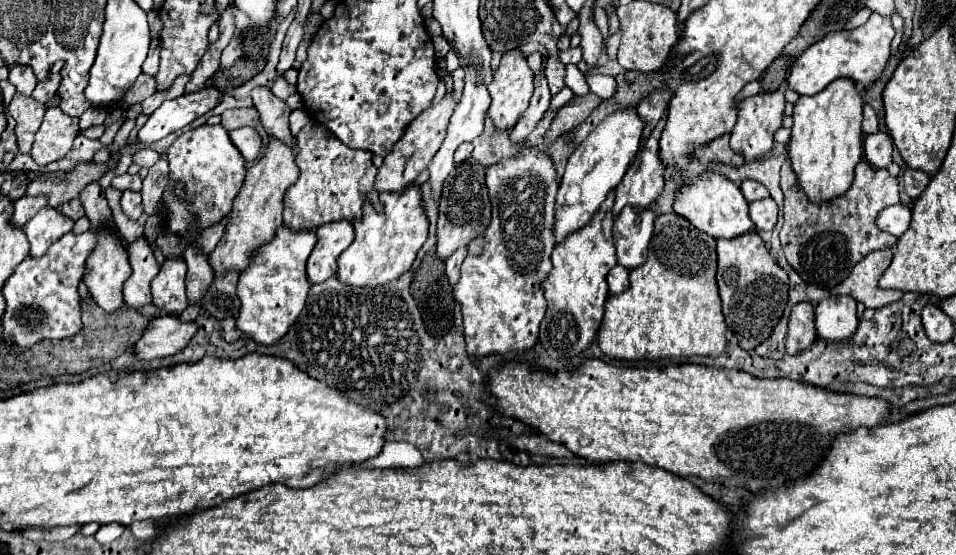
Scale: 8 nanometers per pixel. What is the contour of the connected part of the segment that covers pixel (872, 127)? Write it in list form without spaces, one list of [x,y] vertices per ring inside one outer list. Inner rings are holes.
[[[864,104],[864,122],[862,122],[862,130],[864,134],[874,134],[878,132],[878,118],[876,118],[876,112],[872,110],[870,104]]]

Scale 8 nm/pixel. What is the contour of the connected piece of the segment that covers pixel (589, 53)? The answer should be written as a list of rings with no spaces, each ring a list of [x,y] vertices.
[[[586,2],[584,4],[584,10],[578,12],[578,18],[580,18],[580,28],[578,28],[578,34],[582,36],[582,52],[584,52],[584,62],[588,62],[588,68],[596,68],[598,64],[598,58],[600,58],[600,42],[602,36],[592,20],[592,2]]]

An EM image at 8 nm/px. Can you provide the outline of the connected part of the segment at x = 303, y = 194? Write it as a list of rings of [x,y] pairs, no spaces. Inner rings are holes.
[[[310,120],[306,128],[296,136],[296,164],[300,168],[300,178],[288,188],[284,196],[284,226],[296,232],[316,232],[322,224],[348,220],[354,222],[362,214],[362,190],[364,198],[370,198],[376,212],[382,212],[382,202],[374,188],[376,166],[372,164],[372,154],[368,150],[352,150],[344,146],[330,130],[320,122]]]

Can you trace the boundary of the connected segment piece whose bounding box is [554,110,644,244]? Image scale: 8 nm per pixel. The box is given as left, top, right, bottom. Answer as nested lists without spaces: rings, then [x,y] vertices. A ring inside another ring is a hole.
[[[616,110],[608,114],[596,130],[588,134],[588,138],[574,150],[568,158],[566,172],[562,176],[558,196],[556,196],[556,212],[554,212],[554,238],[556,244],[564,242],[570,234],[584,228],[594,214],[600,210],[600,204],[606,196],[618,186],[622,174],[634,160],[634,154],[640,146],[640,136],[644,130],[644,122],[638,118],[636,110]]]

